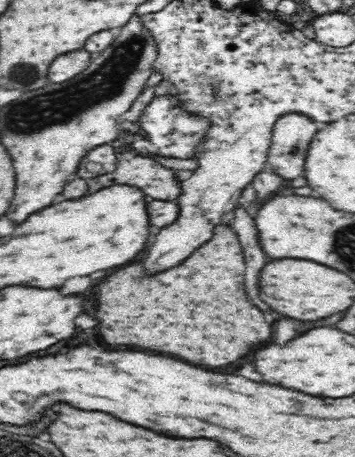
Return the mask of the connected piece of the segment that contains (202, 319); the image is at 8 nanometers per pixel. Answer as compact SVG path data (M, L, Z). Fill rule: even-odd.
M217 224L213 228L210 242L202 244L194 254L182 260L178 266L172 266L162 272L148 274L142 260L134 260L128 266L108 274L100 284L92 288L92 298L96 302L96 318L98 328L108 344L118 346L138 346L146 350L156 350L162 354L170 354L192 364L204 366L226 366L242 356L260 342L268 342L272 336L272 326L266 322L264 312L260 312L244 292L246 280L246 264L242 246L228 224ZM152 316L164 318L180 318L180 320L148 320Z

